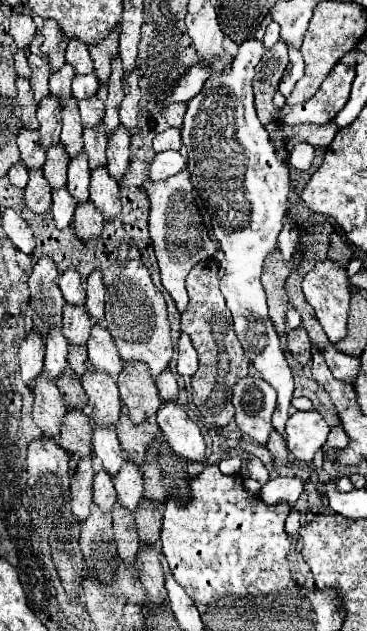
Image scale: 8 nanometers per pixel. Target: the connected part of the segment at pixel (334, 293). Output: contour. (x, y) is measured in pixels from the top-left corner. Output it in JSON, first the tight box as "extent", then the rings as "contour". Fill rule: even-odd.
{"extent":[301,259,351,343],"contour":[[[329,259],[319,261],[315,265],[317,273],[309,271],[305,275],[301,287],[303,287],[303,293],[305,293],[307,303],[315,309],[315,315],[317,315],[323,331],[327,333],[329,341],[331,343],[337,343],[339,339],[343,339],[343,335],[347,335],[347,313],[349,313],[349,297],[351,297],[351,291],[349,291],[347,269],[345,267],[339,267],[339,263],[335,267],[331,267],[331,265],[333,263]],[[309,275],[317,275],[317,277],[309,277]]]}

